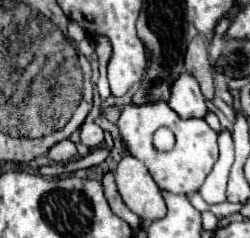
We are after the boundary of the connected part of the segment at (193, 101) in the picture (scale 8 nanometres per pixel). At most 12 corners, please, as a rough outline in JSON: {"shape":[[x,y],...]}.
{"shape":[[187,72],[171,88],[169,106],[181,118],[207,112],[199,84]]}

